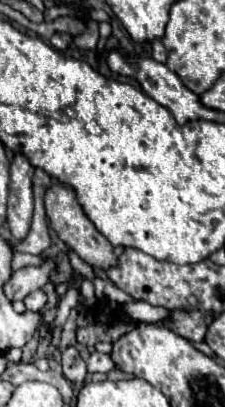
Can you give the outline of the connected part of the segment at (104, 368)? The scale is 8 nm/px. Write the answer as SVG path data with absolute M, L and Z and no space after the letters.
M92 352L90 358L88 358L88 372L104 372L108 374L110 370L114 370L116 364L112 360L110 354L100 354L100 352Z

